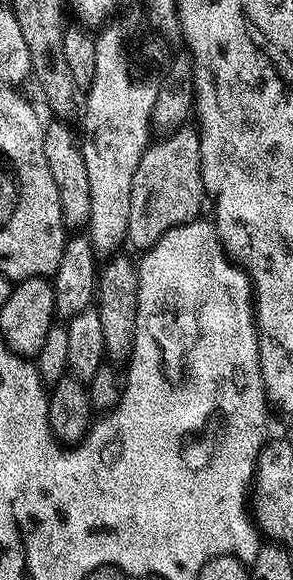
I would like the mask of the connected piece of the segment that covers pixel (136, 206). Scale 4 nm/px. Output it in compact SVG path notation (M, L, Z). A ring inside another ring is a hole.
M185 126L169 131L165 140L149 143L142 154L142 162L138 162L138 170L134 170L134 178L130 186L130 226L127 243L139 250L153 248L166 234L166 230L174 230L178 226L188 224L201 215L200 207L206 201L204 179L200 169L200 134L195 127Z

